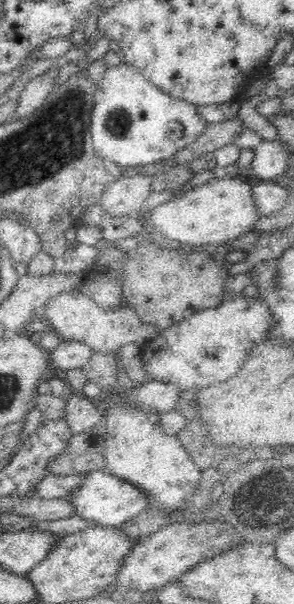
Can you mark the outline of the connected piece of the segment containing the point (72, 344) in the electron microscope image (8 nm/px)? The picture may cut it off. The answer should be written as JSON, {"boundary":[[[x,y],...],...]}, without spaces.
{"boundary":[[[59,340],[47,353],[51,367],[66,372],[83,368],[94,352],[95,350],[82,342]]]}

